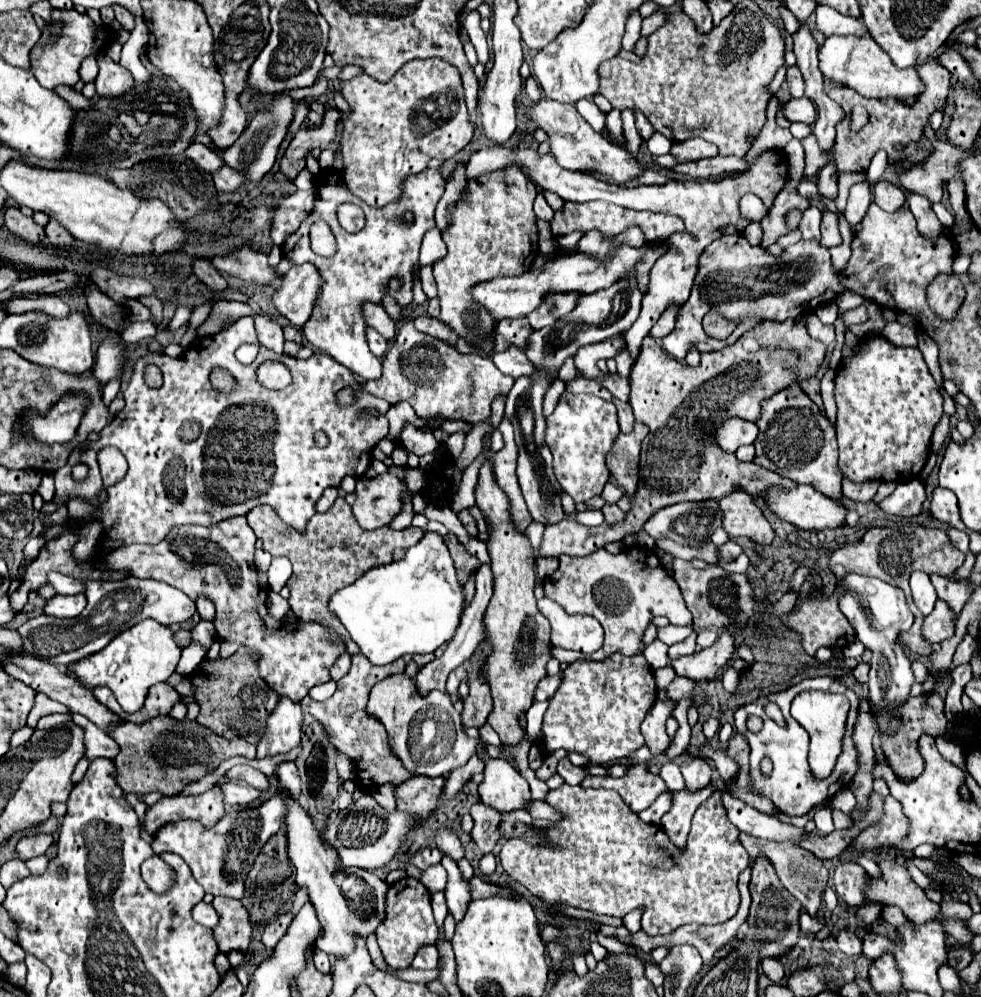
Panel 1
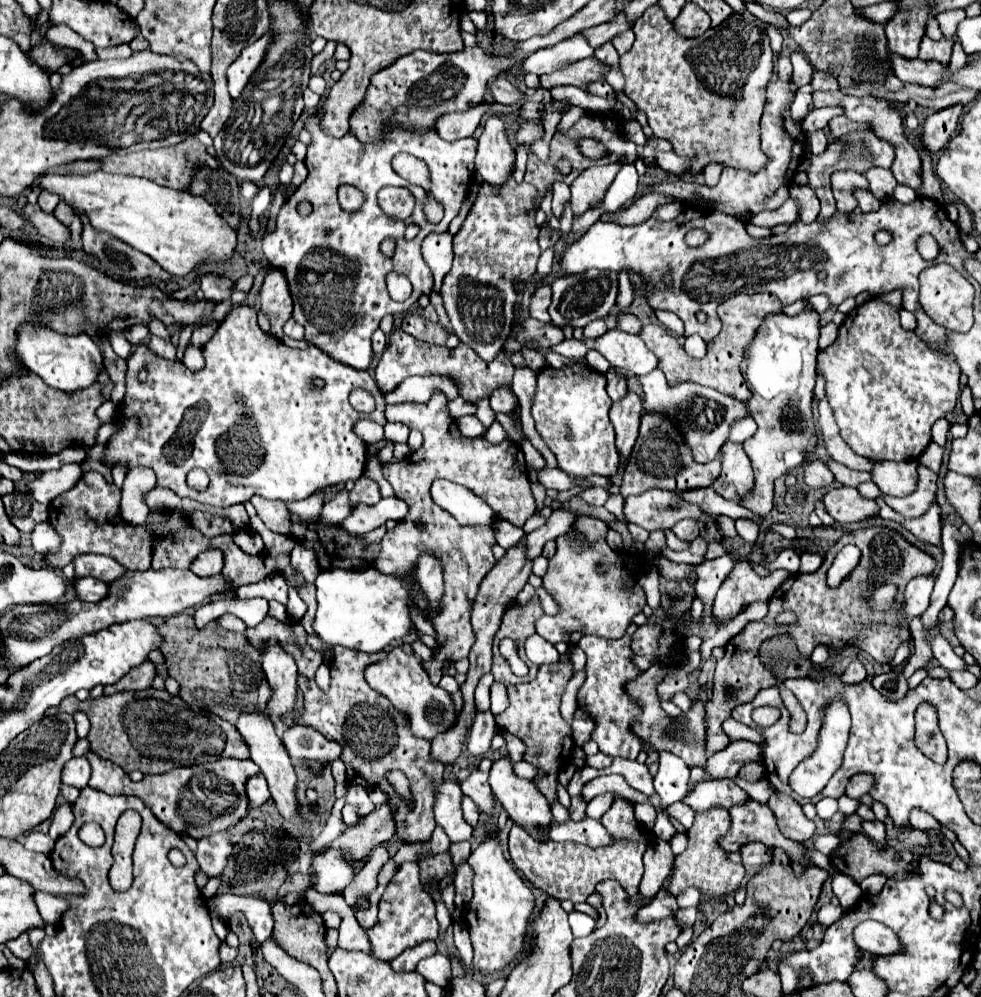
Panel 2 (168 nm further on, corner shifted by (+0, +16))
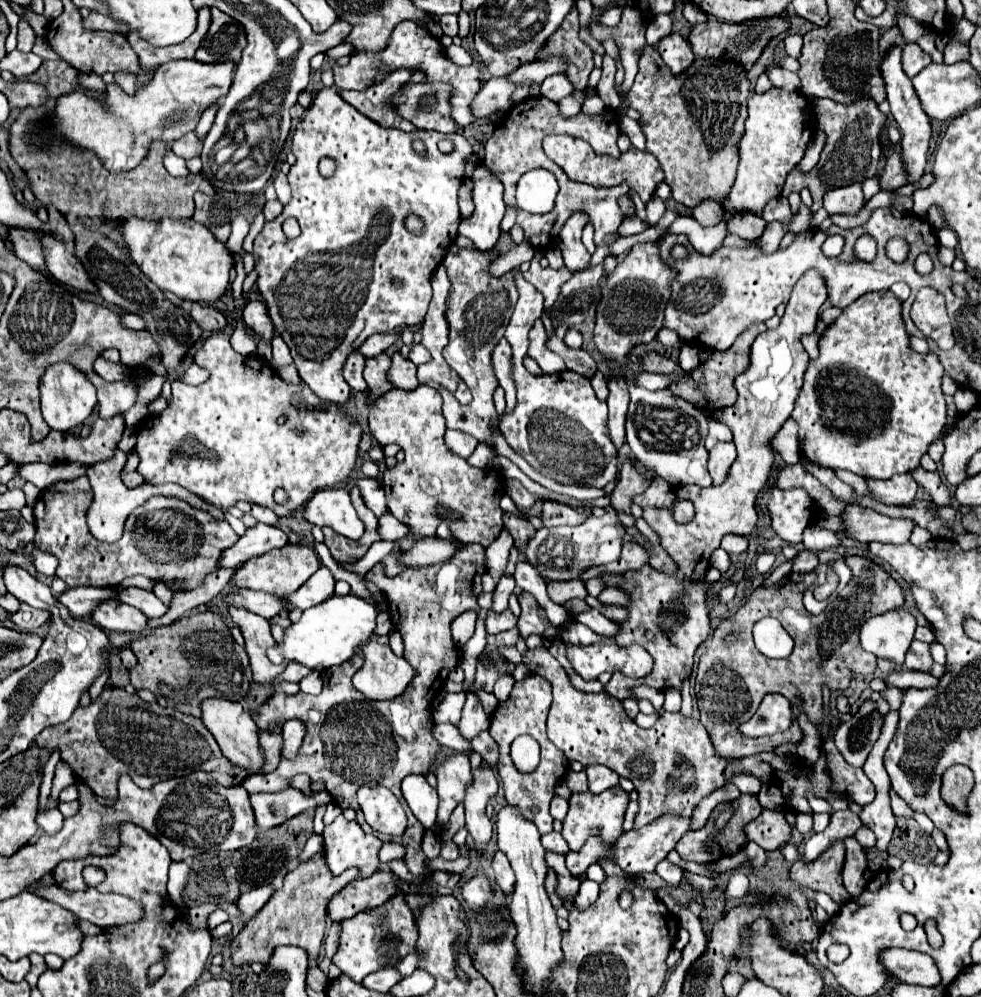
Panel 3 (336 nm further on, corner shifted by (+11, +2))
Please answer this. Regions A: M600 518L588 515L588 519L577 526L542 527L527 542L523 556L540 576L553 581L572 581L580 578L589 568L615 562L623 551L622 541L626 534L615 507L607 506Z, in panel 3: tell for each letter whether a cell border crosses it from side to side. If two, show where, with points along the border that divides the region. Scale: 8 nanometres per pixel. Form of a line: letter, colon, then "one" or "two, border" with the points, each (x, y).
A: one

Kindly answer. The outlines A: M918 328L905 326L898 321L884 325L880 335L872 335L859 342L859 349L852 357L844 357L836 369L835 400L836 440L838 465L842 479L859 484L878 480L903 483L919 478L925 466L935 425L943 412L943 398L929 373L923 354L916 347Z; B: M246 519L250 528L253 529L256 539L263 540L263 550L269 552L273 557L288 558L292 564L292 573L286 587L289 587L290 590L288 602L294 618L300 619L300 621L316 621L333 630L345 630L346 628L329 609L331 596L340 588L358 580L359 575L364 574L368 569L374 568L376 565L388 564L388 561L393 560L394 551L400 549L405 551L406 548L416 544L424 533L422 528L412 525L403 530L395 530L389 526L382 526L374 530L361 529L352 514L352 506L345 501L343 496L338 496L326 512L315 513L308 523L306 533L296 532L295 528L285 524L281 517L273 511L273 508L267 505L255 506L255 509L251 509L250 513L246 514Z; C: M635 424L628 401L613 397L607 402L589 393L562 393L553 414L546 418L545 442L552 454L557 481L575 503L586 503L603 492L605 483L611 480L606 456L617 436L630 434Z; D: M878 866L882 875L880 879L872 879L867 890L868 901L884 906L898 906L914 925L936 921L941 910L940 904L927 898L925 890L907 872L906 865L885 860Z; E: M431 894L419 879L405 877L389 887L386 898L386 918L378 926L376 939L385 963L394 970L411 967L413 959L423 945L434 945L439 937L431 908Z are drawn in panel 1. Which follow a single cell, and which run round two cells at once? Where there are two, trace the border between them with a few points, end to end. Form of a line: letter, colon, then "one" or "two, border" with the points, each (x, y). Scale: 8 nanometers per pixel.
A: two, border (880, 335), (895, 345), (915, 347)
B: one
C: two, border (612, 401), (616, 408), (620, 432)
D: one
E: one

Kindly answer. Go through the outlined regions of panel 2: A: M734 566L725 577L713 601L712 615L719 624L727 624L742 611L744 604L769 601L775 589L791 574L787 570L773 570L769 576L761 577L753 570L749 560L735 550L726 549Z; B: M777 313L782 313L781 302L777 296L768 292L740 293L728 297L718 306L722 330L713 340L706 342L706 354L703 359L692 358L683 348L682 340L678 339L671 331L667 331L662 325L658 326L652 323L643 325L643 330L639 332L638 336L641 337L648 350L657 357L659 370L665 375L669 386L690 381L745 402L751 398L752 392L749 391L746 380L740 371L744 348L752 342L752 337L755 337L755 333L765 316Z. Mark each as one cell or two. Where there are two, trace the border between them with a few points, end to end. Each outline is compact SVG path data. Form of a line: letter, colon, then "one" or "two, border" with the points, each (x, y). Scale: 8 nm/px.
A: one
B: one

